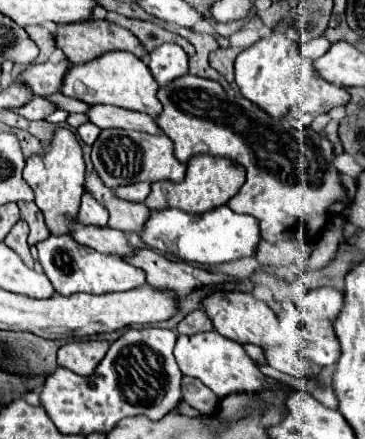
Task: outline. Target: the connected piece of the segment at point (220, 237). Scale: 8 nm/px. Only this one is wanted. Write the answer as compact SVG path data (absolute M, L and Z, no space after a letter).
M228 205L216 207L204 215L188 215L180 209L164 209L150 215L144 225L142 241L156 251L172 253L178 259L200 263L200 265L218 265L236 261L242 257L252 257L262 241L260 227L252 215L234 213Z

